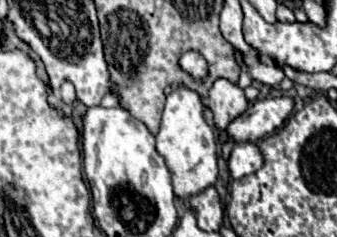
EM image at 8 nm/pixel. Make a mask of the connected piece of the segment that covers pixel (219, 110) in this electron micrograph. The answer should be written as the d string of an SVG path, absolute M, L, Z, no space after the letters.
M215 79L213 87L209 89L207 105L213 111L215 125L221 131L221 151L223 159L227 159L233 149L233 143L227 141L225 127L249 107L249 101L245 99L245 93L237 83L231 83L229 79Z

